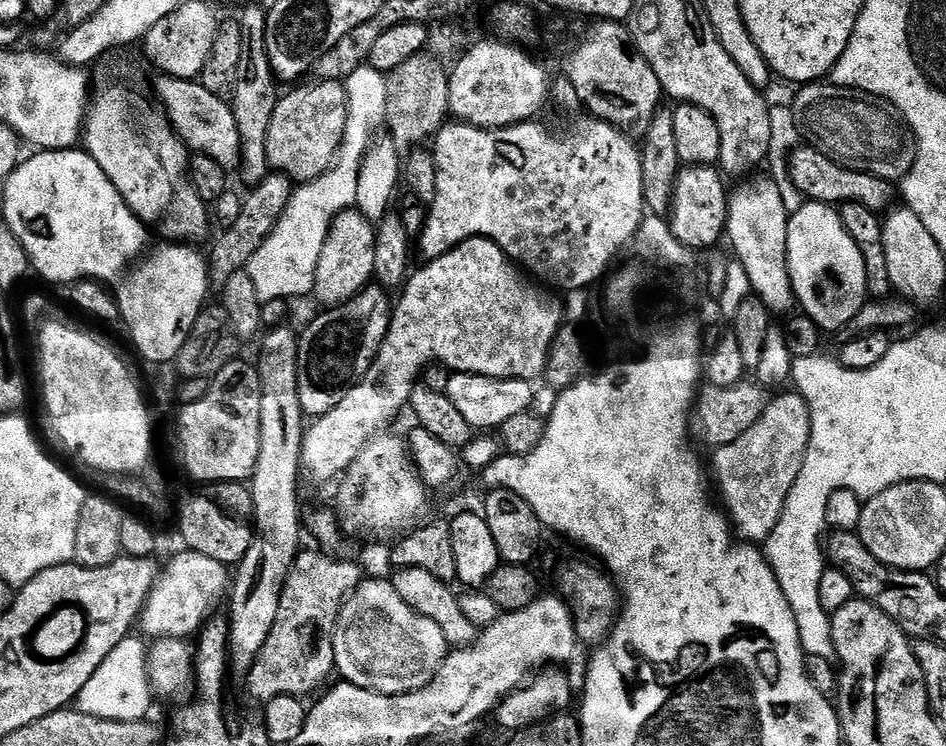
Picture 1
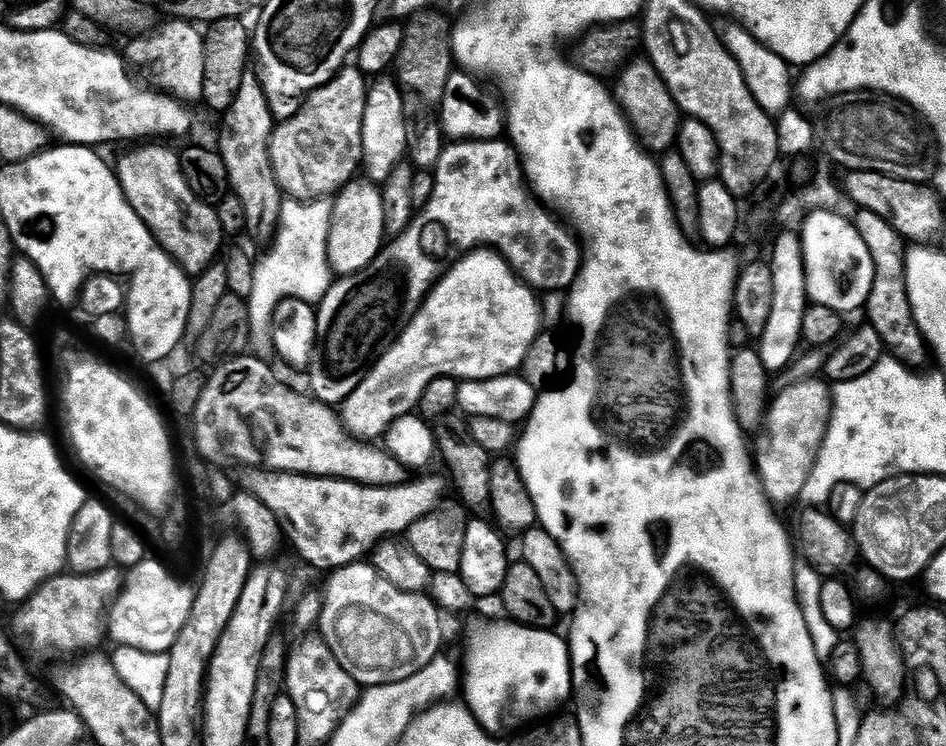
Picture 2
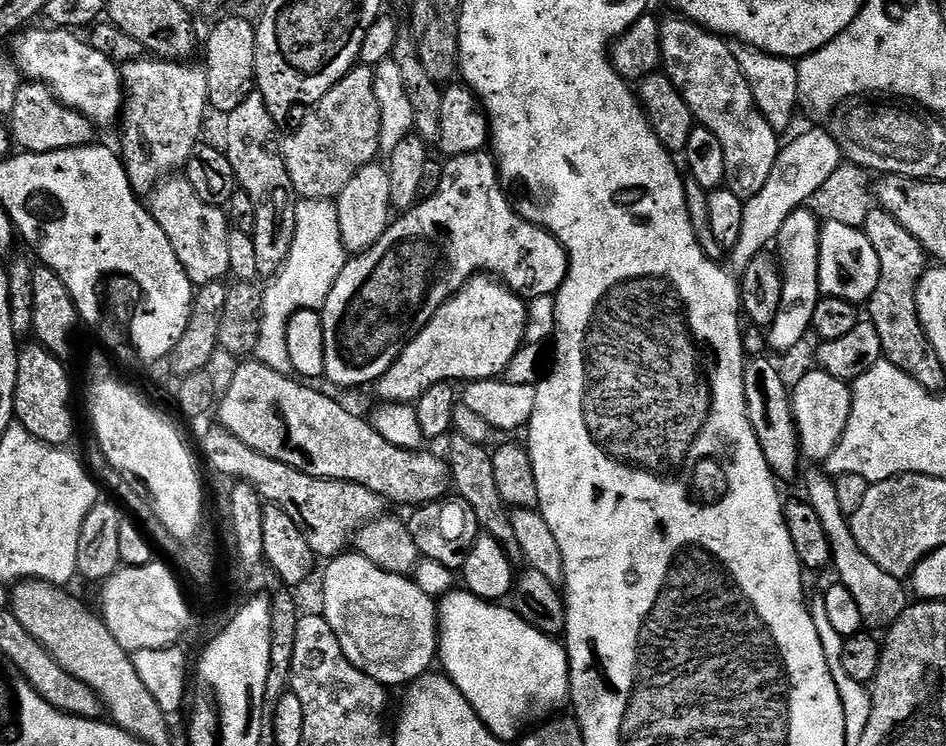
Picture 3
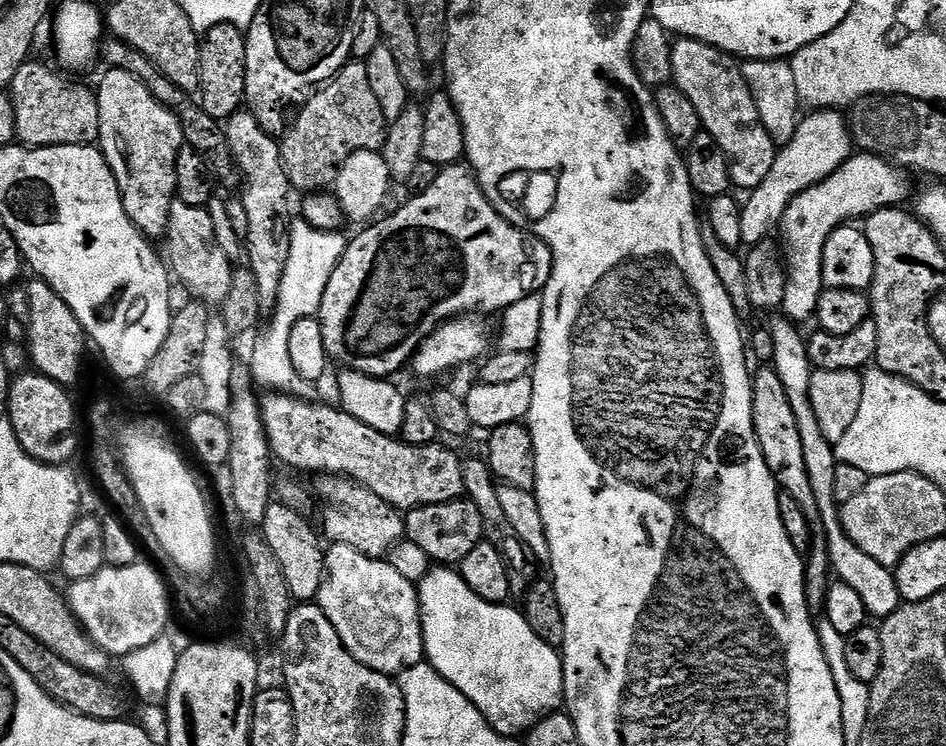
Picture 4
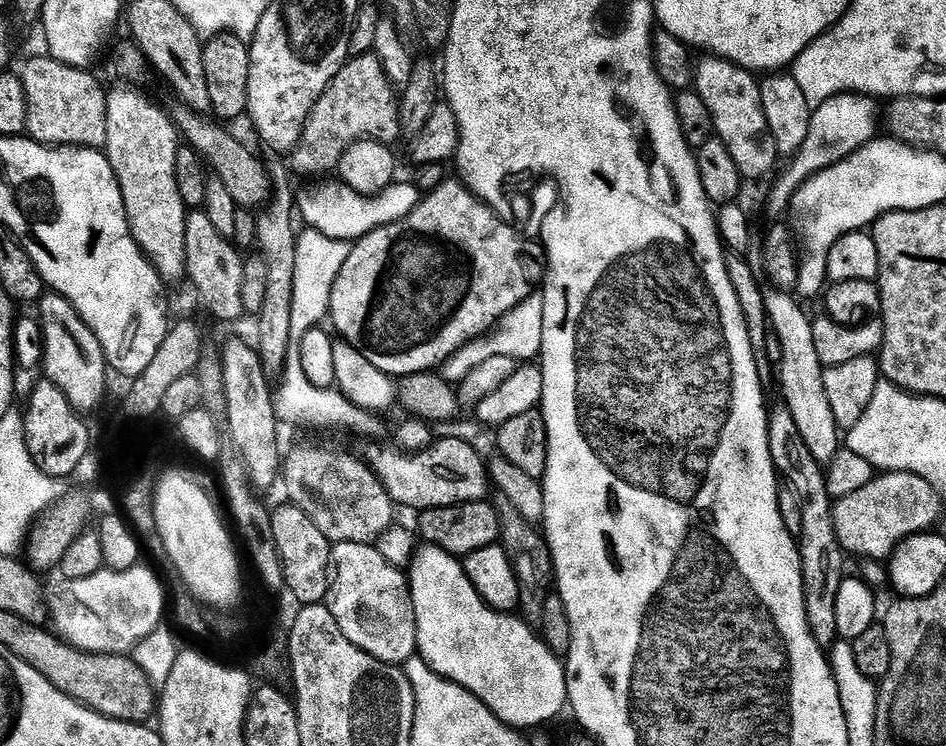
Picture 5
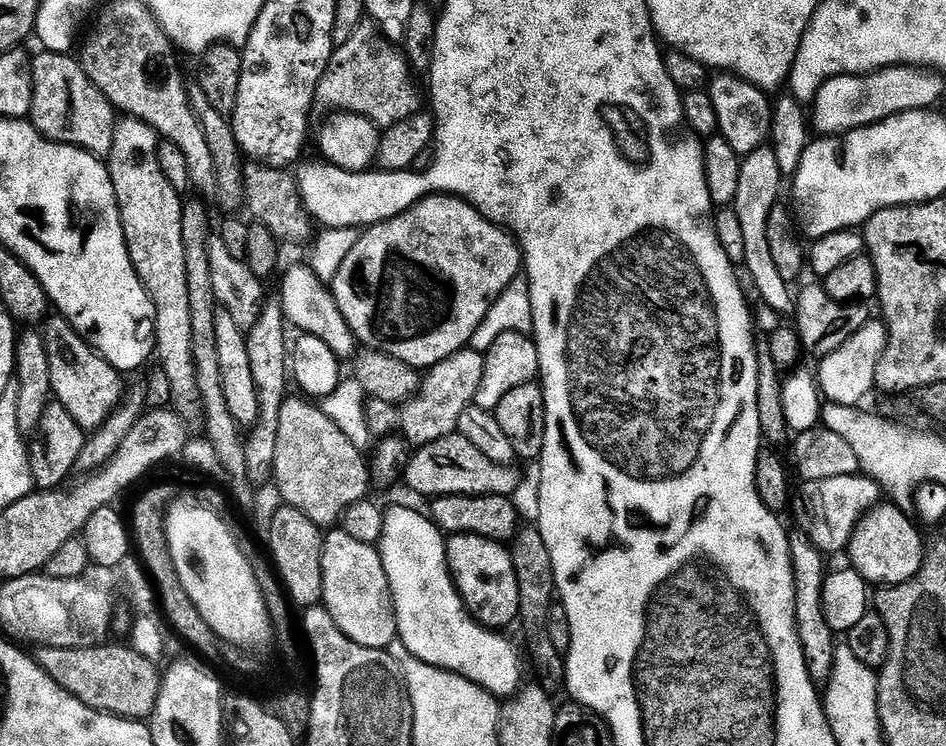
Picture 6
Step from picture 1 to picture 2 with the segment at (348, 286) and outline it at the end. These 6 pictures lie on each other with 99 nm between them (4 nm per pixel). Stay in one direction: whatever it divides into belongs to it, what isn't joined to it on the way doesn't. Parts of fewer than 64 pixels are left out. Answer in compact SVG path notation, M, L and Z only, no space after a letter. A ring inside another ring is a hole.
M364 178L353 179L335 193L332 200L332 221L328 239L328 264L337 277L361 272L380 253L386 243L383 224L382 192L376 184Z

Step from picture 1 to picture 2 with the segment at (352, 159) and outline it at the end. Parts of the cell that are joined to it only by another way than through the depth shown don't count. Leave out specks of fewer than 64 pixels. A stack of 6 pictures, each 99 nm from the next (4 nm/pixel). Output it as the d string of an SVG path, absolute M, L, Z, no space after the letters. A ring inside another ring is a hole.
M285 199L278 208L278 223L274 228L276 237L272 249L261 260L255 261L254 290L248 295L248 315L257 321L271 321L276 307L283 300L305 300L319 305L334 283L334 273L328 264L328 239L332 221L332 200Z

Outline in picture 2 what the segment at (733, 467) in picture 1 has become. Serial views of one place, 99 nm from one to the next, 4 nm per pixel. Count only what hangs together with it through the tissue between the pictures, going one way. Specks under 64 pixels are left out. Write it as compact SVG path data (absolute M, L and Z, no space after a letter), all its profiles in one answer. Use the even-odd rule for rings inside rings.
M823 379L807 380L798 382L798 386L784 388L775 393L770 407L766 412L766 429L768 436L761 438L754 444L754 468L758 473L760 483L763 485L764 493L773 505L788 504L799 501L802 486L806 486L806 478L810 478L810 470L818 458L818 450L828 433L828 422L832 416L832 391Z

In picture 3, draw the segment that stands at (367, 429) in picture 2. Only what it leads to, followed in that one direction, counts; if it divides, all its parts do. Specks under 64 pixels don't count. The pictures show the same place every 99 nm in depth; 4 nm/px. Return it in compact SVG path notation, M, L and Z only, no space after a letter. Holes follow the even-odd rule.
M476 274L468 280L460 291L452 293L452 296L445 301L443 306L441 306L441 308L432 315L430 322L423 325L423 327L421 327L419 331L409 339L408 343L404 345L403 352L397 355L396 360L390 366L390 370L386 370L386 374L380 377L379 380L375 381L374 389L376 388L377 394L381 396L379 399L389 404L411 405L413 402L420 399L428 388L433 387L438 383L444 381L457 382L456 380L464 380L463 382L471 382L473 380L491 380L494 377L497 377L500 373L503 373L500 371L502 371L503 368L511 362L515 354L517 357L517 354L521 351L522 345L525 343L526 337L524 337L524 323L528 320L528 312L524 309L523 302L520 301L510 289L503 288L503 286L508 287L501 283L499 279L493 278L491 275Z

